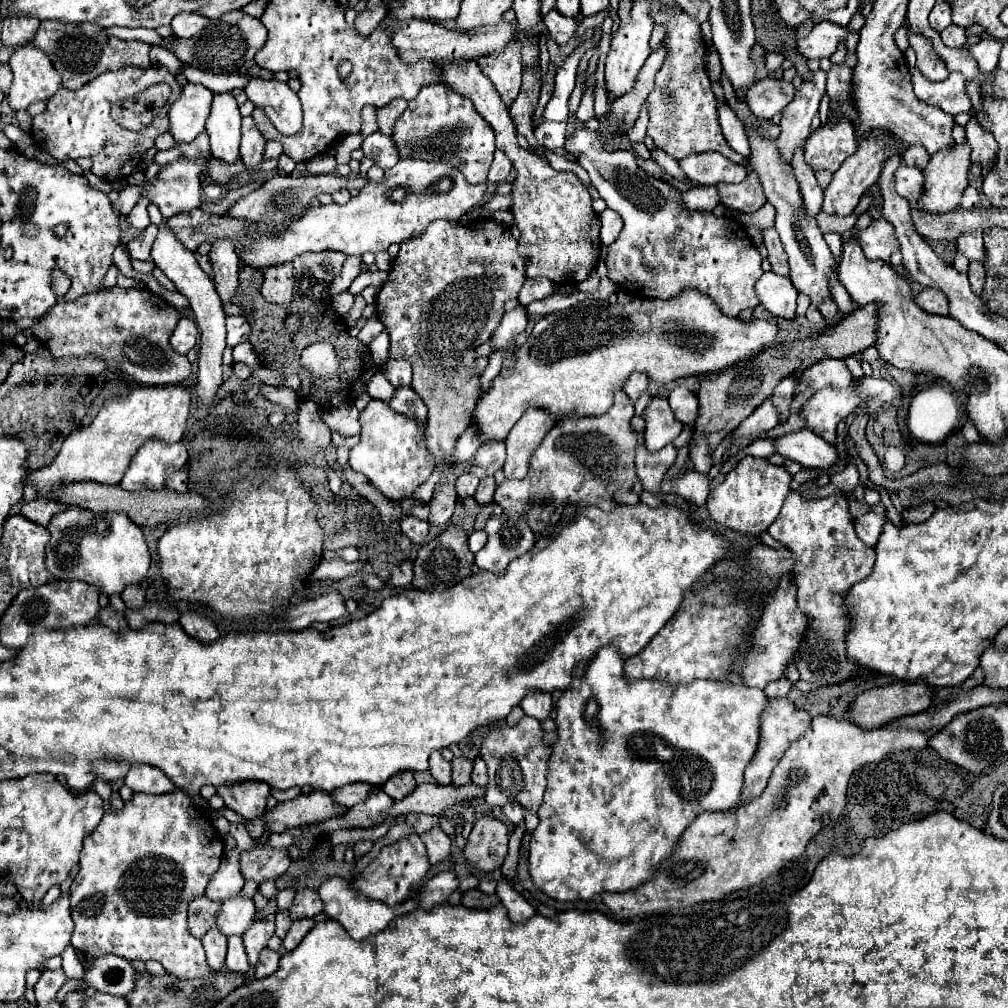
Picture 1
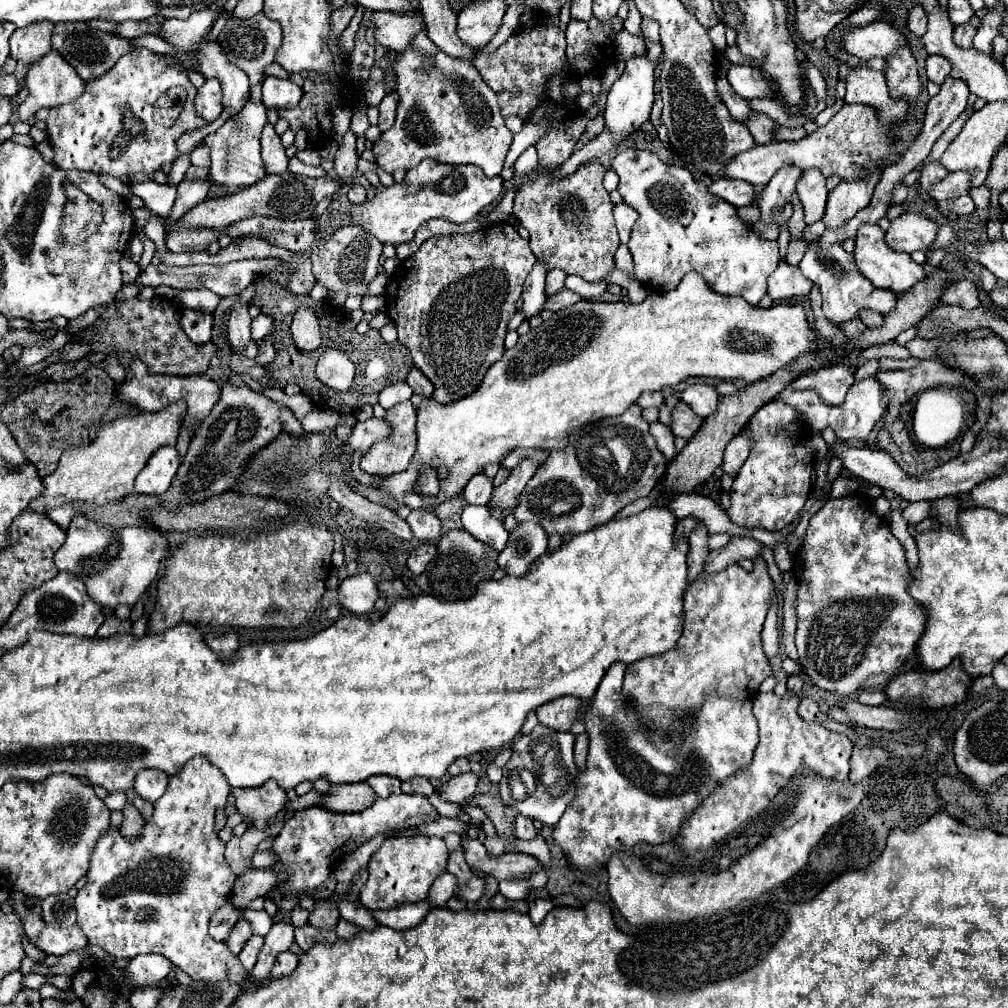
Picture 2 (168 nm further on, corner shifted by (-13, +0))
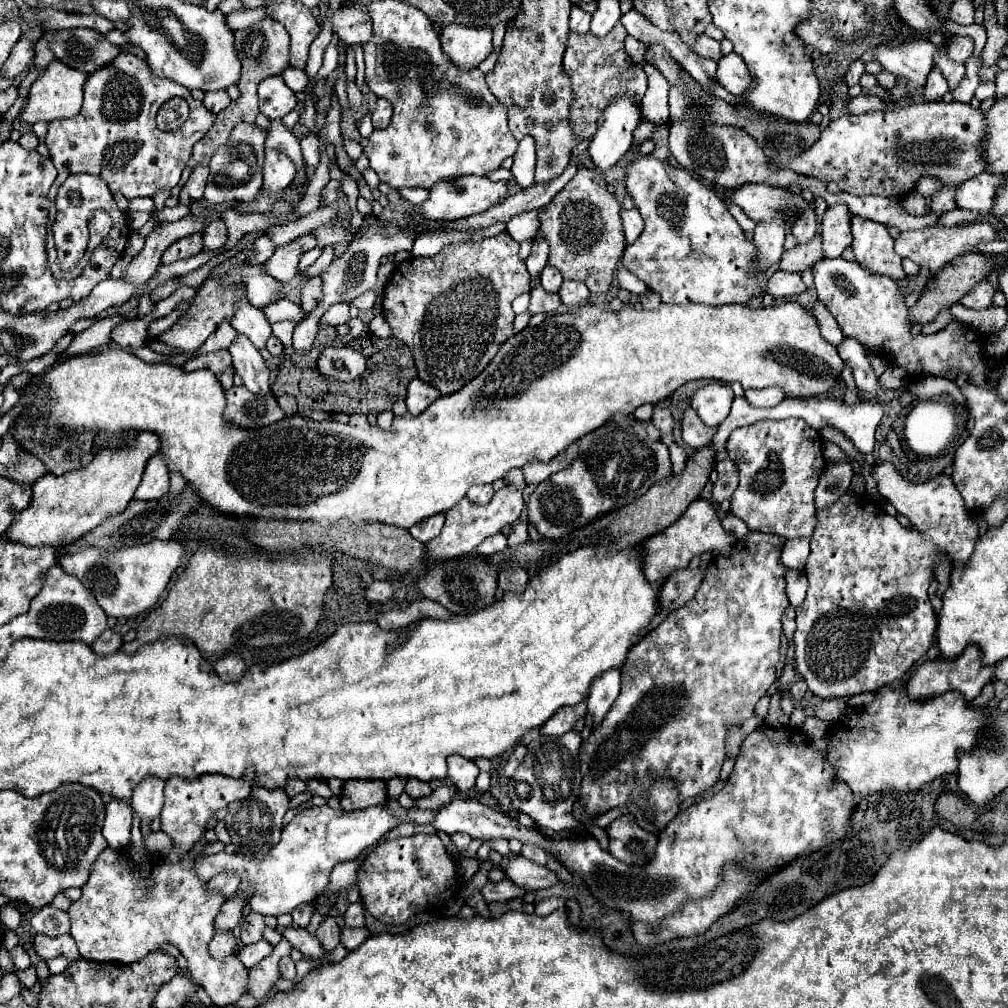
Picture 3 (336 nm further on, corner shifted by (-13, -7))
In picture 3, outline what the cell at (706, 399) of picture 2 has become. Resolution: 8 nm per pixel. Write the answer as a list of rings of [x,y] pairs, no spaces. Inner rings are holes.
[[[709,383],[693,395],[691,407],[699,413],[705,425],[719,425],[729,415],[733,397],[735,395],[733,389],[729,389],[729,385]]]

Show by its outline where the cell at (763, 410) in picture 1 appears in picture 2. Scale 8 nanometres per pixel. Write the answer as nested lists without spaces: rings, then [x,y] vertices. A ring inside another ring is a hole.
[[[739,432],[725,448],[725,458],[721,464],[723,472],[735,476],[743,466],[743,462],[747,460],[749,450],[751,450],[751,436],[747,436],[747,432]]]

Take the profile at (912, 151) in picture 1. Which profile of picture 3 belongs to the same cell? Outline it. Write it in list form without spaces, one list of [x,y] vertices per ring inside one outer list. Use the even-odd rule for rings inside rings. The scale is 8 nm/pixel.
[[[945,185],[939,193],[935,193],[931,197],[931,211],[935,215],[943,215],[943,213],[947,213],[947,211],[951,211],[955,207],[957,207],[957,203],[955,203],[955,187]]]

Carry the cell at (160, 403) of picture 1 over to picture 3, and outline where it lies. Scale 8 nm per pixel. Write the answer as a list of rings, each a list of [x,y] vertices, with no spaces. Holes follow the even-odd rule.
[[[143,431],[137,435],[135,445],[117,451],[99,451],[95,459],[77,471],[67,475],[45,475],[31,485],[31,503],[27,509],[19,511],[5,537],[13,543],[27,547],[61,547],[77,541],[87,531],[95,529],[103,519],[121,513],[135,495],[141,483],[143,469],[159,451],[159,437]]]

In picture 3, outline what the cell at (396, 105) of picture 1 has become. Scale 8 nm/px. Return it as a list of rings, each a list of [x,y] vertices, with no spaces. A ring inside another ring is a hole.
[[[377,99],[377,107],[375,107],[373,113],[371,113],[371,117],[373,117],[373,127],[375,127],[375,129],[387,127],[387,123],[391,121],[391,115],[393,115],[391,103],[389,103],[387,99]]]

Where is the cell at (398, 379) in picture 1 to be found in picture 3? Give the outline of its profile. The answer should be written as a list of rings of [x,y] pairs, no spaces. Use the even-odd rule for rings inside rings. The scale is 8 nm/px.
[[[413,379],[413,381],[409,383],[409,387],[407,387],[407,399],[405,399],[405,403],[407,403],[407,409],[409,409],[411,415],[419,415],[419,413],[421,413],[423,409],[427,409],[437,397],[441,397],[441,393],[439,393],[435,387],[427,385],[427,383],[421,381],[421,379]]]

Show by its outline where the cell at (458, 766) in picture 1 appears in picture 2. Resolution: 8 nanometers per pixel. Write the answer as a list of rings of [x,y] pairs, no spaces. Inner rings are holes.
[[[465,772],[465,774],[459,774],[459,776],[451,778],[449,784],[445,784],[445,792],[441,796],[447,802],[463,804],[463,800],[473,796],[475,788],[477,788],[477,776],[473,772]]]

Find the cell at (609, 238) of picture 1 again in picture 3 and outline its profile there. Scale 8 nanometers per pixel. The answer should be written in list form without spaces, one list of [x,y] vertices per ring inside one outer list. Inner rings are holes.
[[[629,209],[621,213],[623,217],[623,231],[625,231],[625,239],[627,243],[633,243],[635,237],[643,231],[643,217],[637,209]]]

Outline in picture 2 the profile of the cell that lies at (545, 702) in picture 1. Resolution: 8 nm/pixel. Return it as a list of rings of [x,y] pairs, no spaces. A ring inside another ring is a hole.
[[[561,696],[537,708],[537,718],[541,724],[553,730],[569,730],[575,722],[579,698],[575,696]]]

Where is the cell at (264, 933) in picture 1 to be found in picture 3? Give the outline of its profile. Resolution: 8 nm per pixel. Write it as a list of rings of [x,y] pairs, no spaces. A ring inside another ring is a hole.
[[[281,939],[281,943],[277,943],[273,947],[271,955],[267,955],[255,967],[247,969],[247,973],[249,973],[249,977],[247,977],[247,993],[249,995],[253,995],[255,999],[263,999],[273,989],[273,985],[281,979],[279,959],[283,955],[289,955],[289,951],[291,951],[291,943],[287,943],[287,939]]]

